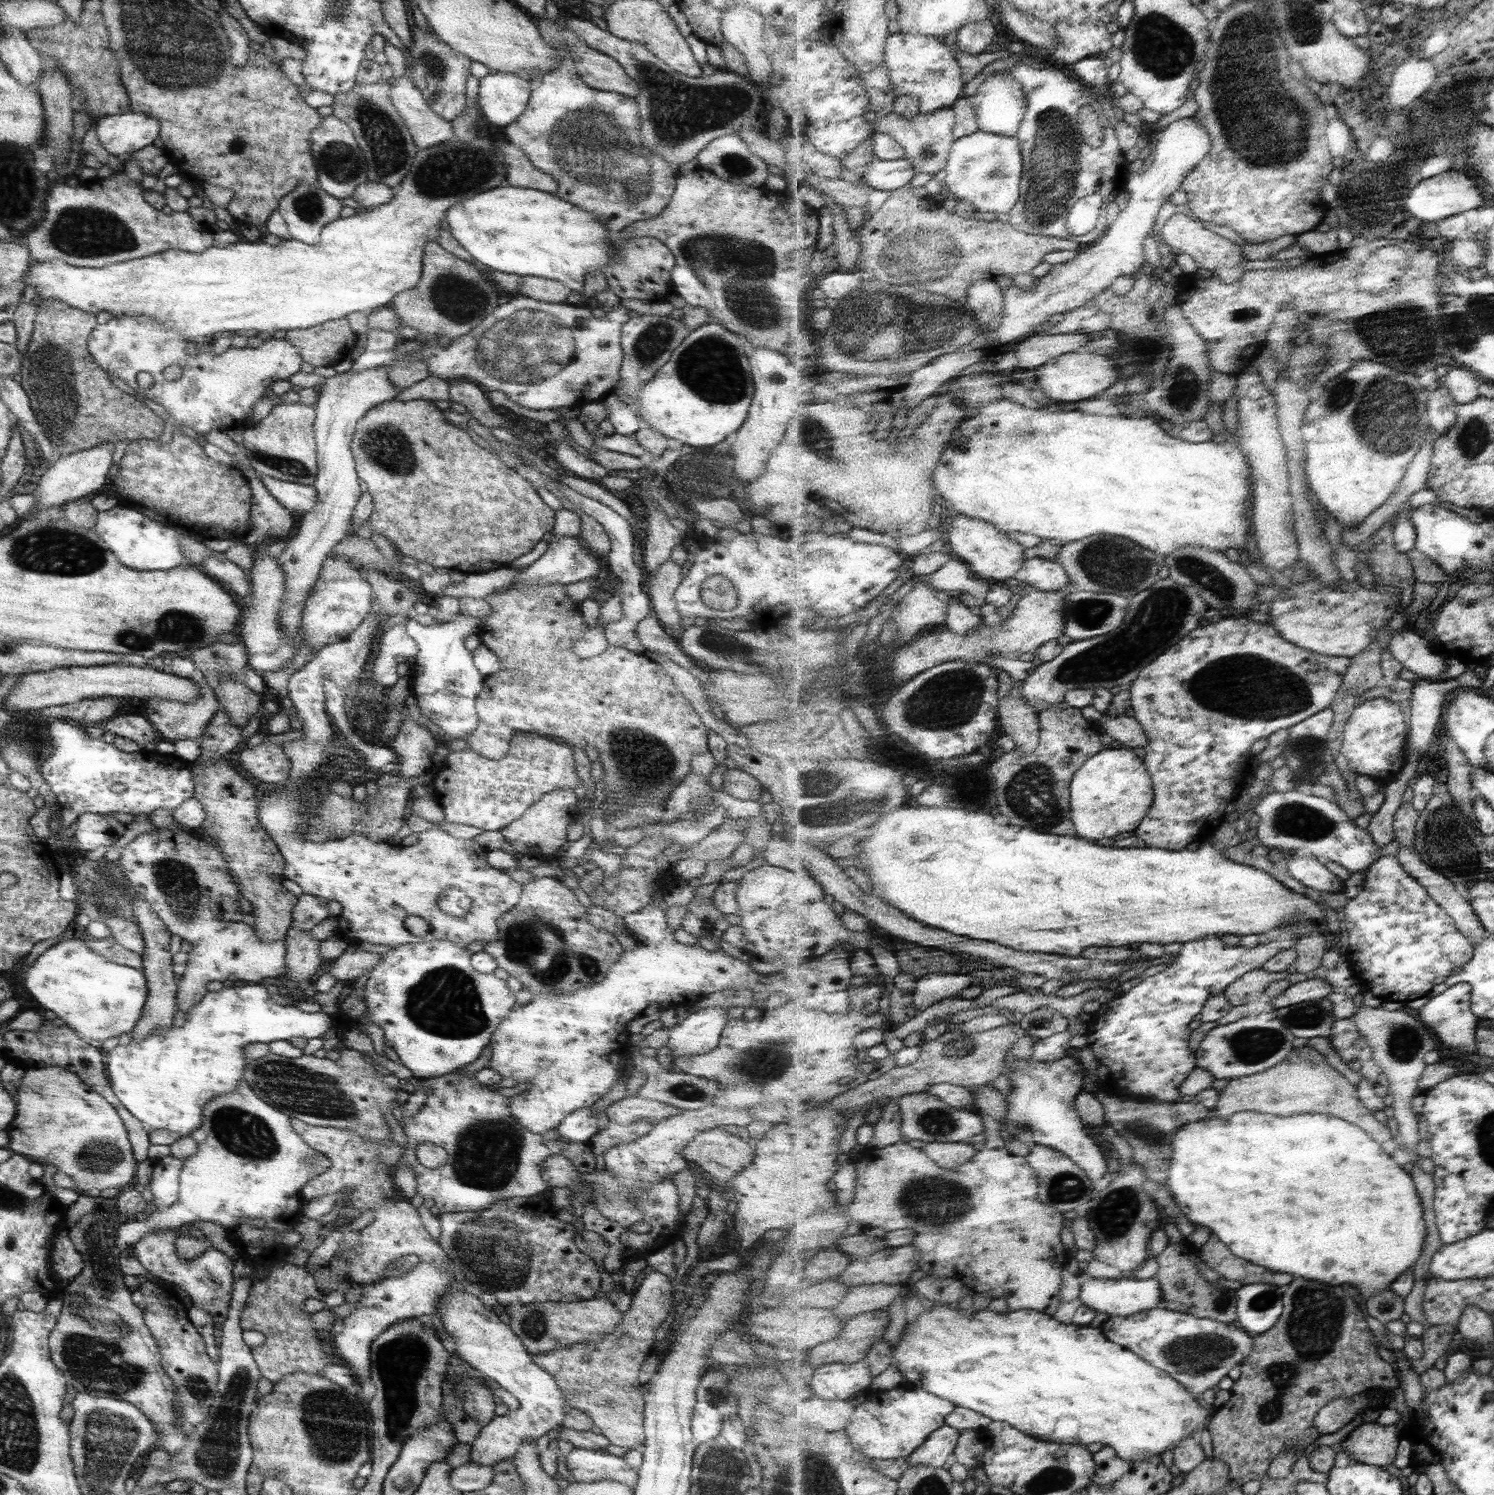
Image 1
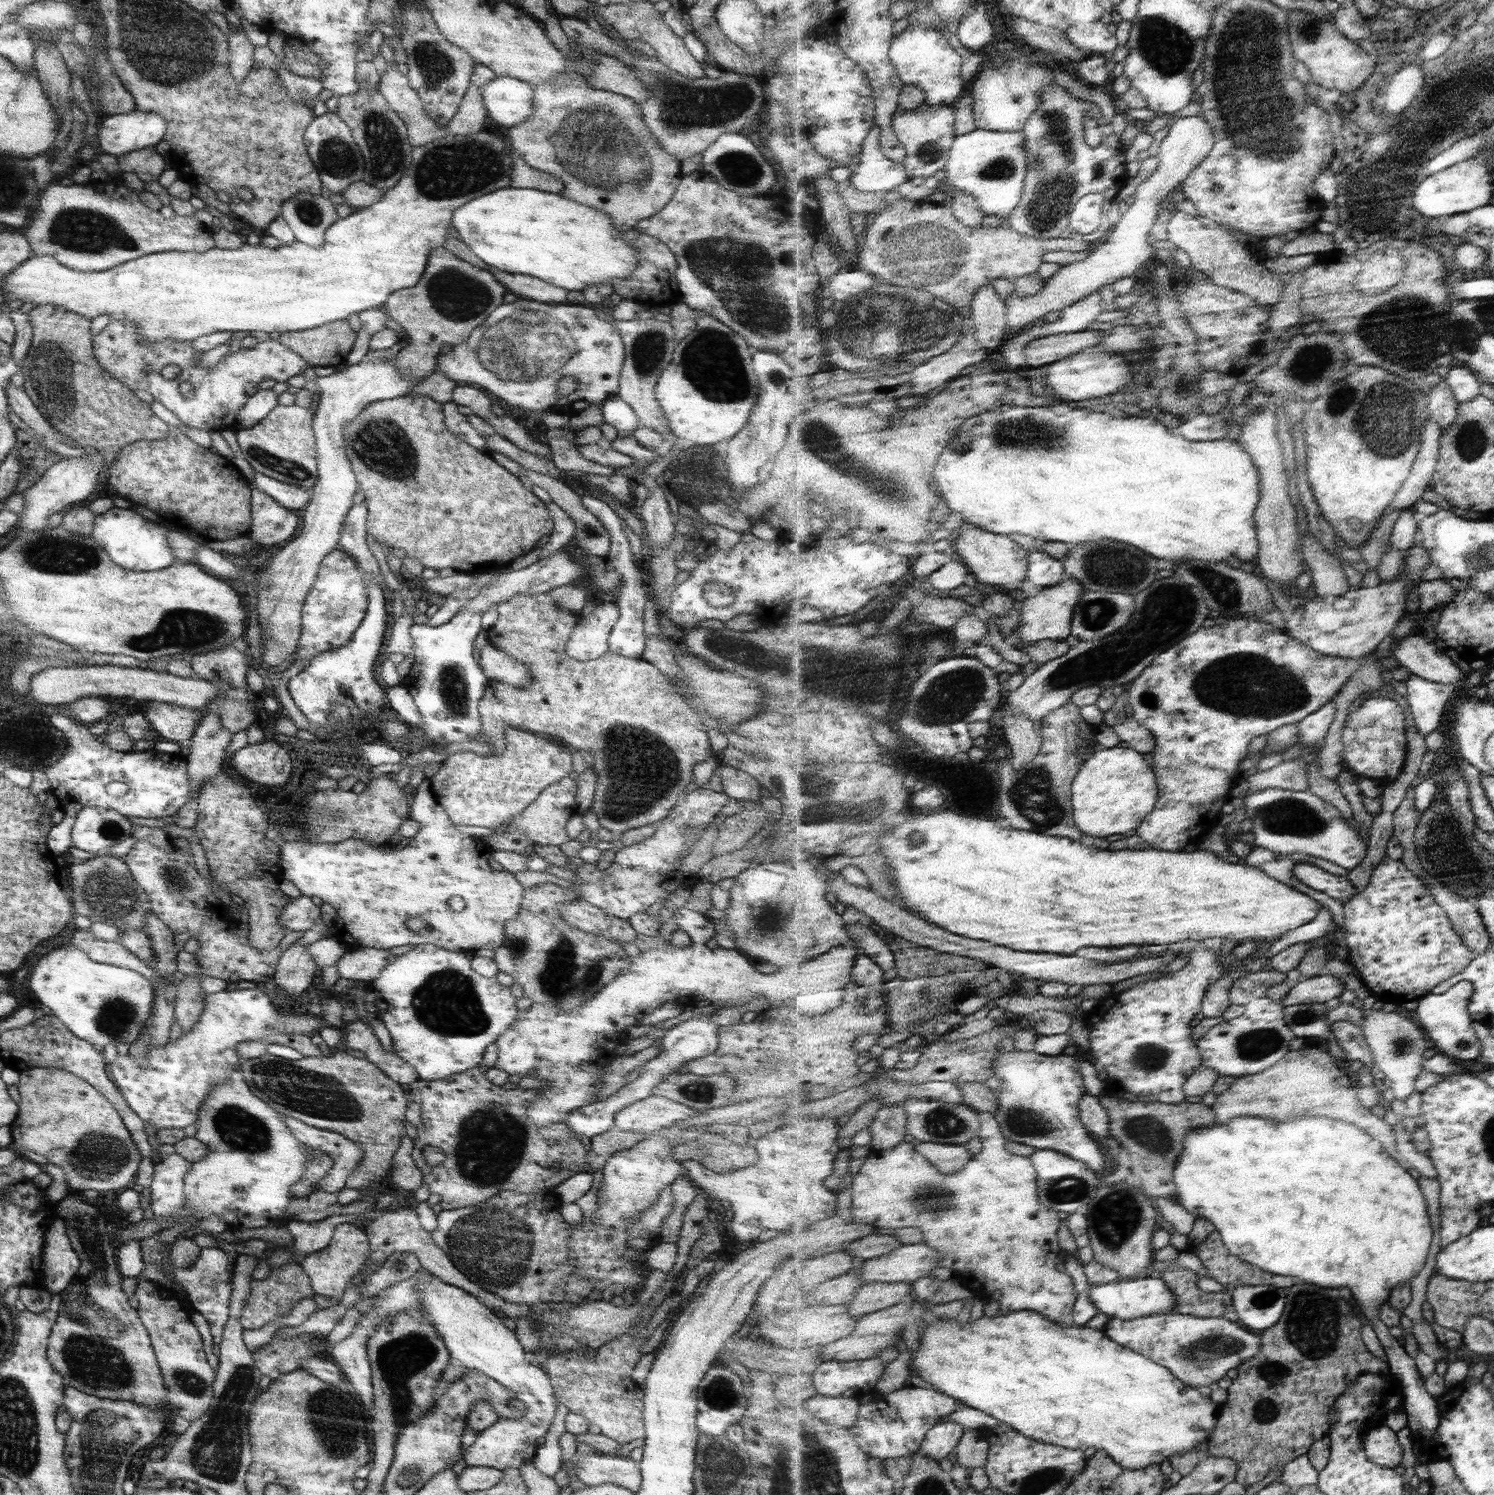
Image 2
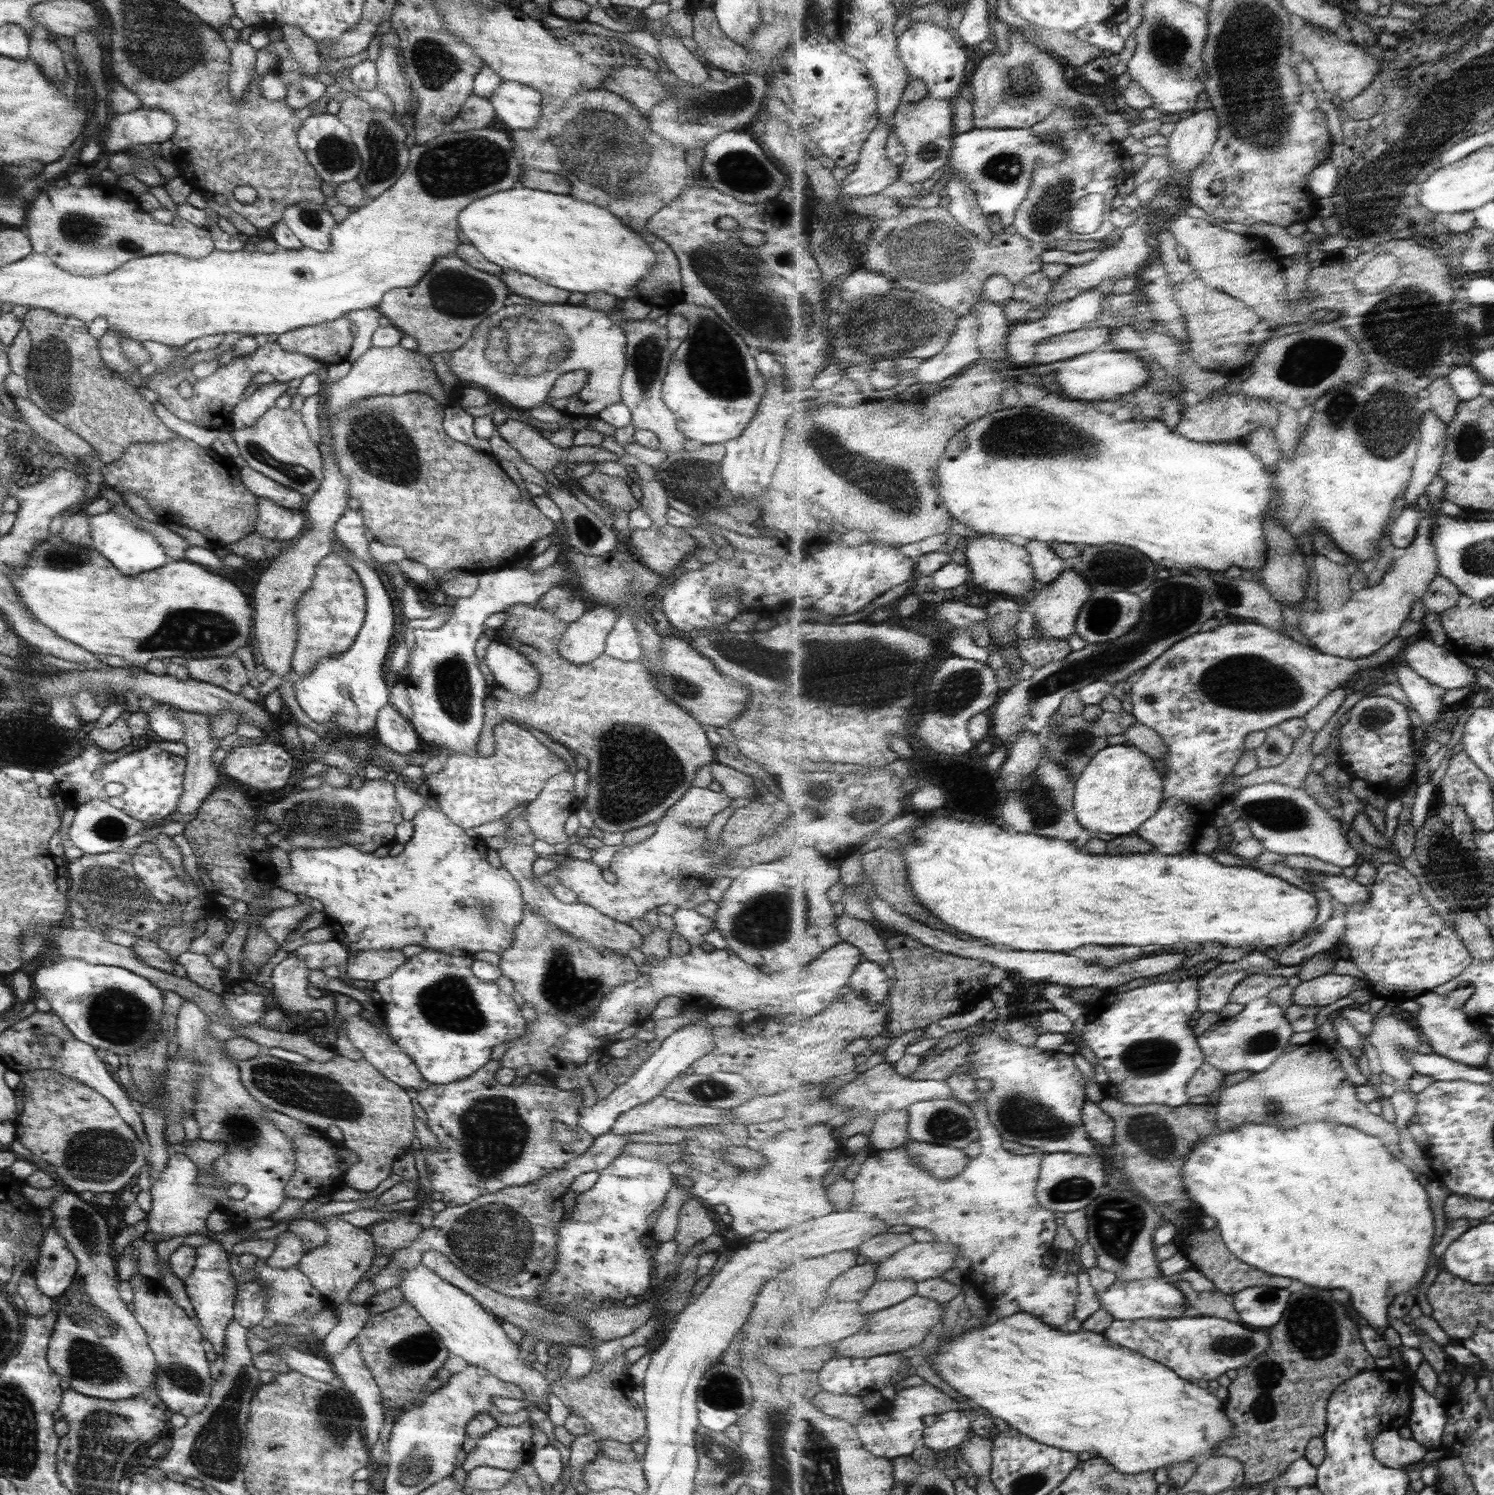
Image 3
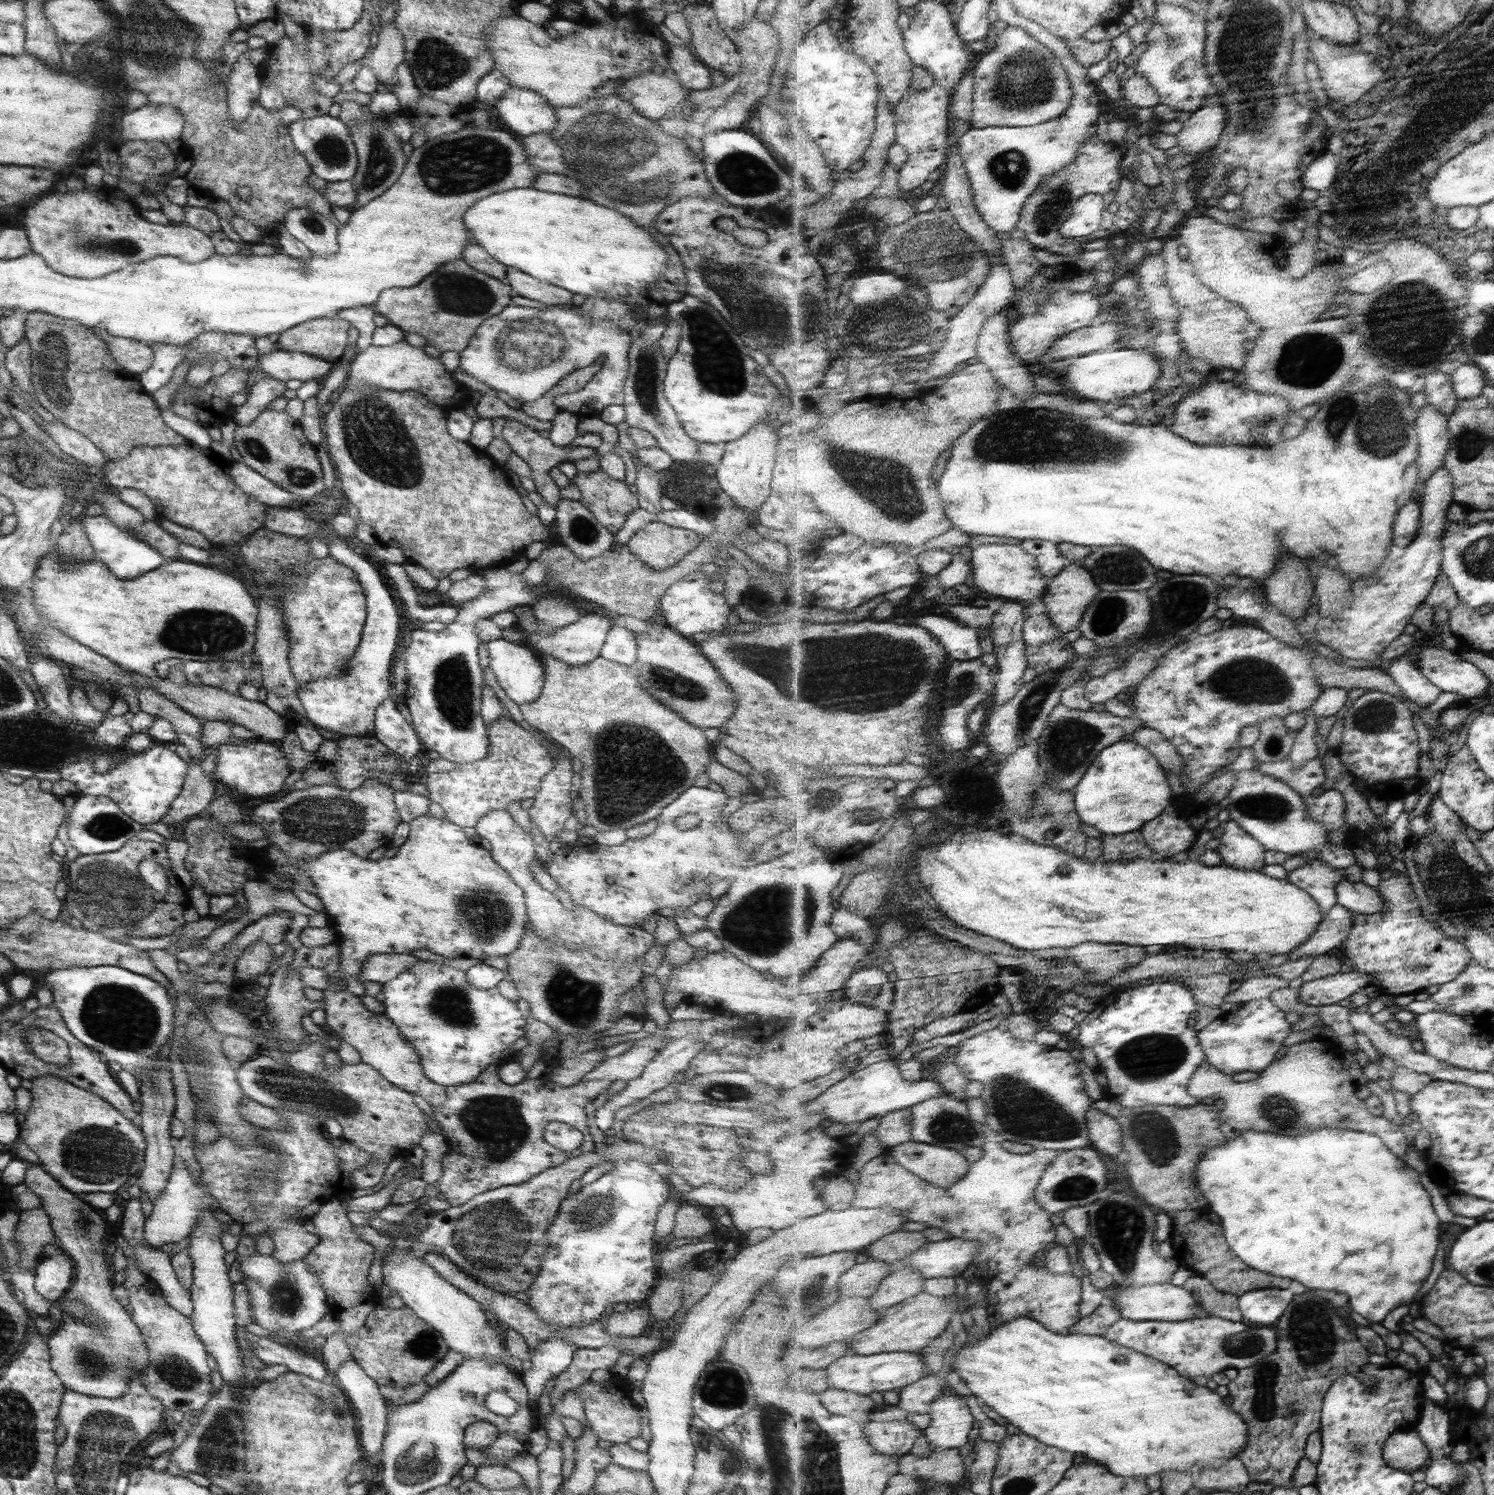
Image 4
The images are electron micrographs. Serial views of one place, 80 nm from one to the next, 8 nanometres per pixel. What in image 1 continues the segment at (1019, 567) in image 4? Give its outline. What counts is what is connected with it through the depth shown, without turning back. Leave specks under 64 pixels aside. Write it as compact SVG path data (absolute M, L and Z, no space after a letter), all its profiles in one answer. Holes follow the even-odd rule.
M957 516L951 522L951 528L943 533L946 550L952 550L976 574L977 578L987 583L1004 583L1015 579L1015 574L1026 562L1026 546L1019 544L1010 533L997 530L994 524L973 518Z

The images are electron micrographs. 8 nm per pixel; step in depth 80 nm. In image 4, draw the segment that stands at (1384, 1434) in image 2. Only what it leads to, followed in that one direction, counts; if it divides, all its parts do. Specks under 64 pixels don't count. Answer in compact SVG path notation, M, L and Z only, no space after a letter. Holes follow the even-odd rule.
M1417 1430L1397 1431L1386 1442L1384 1457L1393 1468L1412 1473L1429 1462L1431 1452Z

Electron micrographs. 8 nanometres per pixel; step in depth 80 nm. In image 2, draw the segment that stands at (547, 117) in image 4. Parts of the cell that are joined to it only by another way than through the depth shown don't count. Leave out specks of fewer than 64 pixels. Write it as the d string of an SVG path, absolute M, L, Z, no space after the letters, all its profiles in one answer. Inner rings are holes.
M496 76L481 87L480 94L488 124L509 129L523 123L533 111L532 86L507 76Z

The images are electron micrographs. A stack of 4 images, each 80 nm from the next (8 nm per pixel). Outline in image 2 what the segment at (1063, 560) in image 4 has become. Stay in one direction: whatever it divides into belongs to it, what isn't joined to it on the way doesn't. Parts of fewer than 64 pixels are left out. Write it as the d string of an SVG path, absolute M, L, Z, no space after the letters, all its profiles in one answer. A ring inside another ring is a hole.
M1041 549L1030 551L1028 568L1027 580L1042 589L1059 586L1068 577L1063 562Z

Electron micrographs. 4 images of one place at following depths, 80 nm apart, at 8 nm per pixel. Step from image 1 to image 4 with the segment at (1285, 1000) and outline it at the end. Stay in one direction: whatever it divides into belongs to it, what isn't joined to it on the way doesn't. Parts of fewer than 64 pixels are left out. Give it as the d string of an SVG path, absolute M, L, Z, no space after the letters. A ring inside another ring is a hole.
M1354 970L1306 982L1299 992L1307 1006L1326 1007L1352 999L1361 988L1371 985L1372 980L1373 973Z

